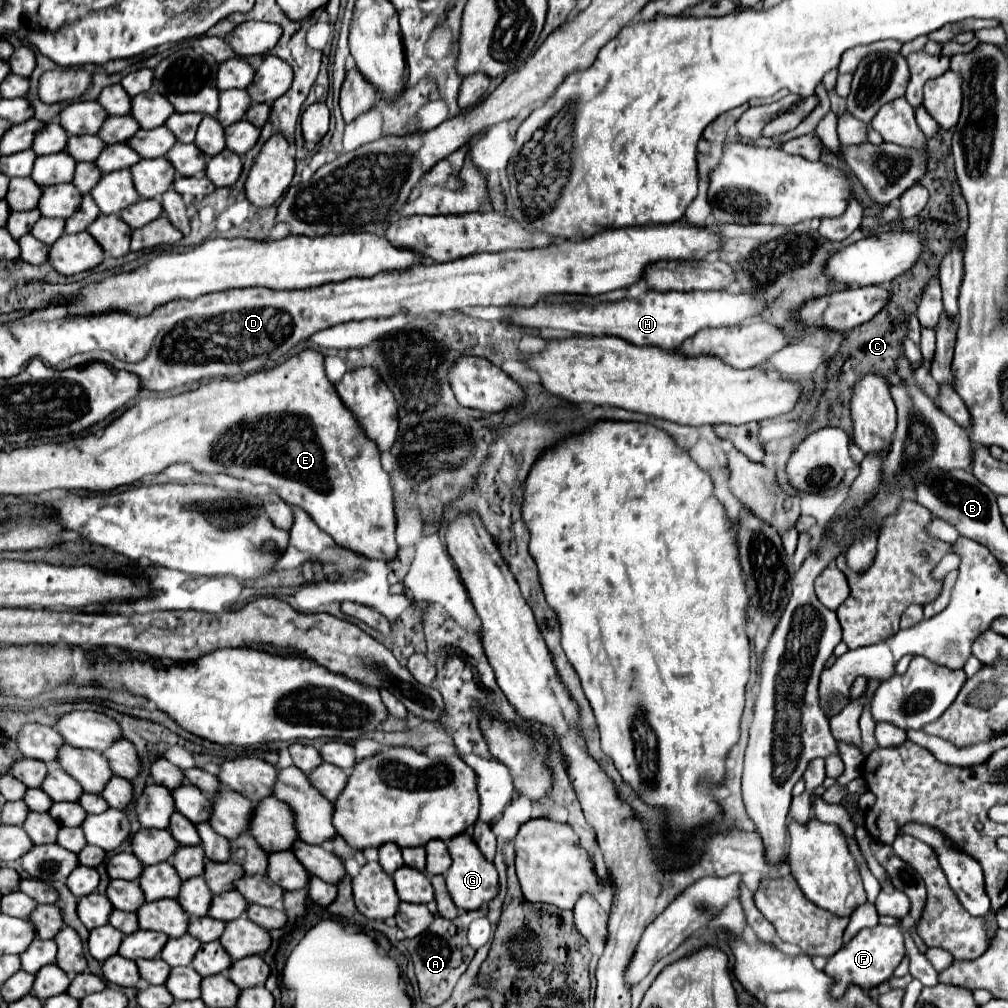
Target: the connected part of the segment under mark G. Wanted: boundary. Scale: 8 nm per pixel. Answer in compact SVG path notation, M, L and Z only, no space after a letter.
M467 834L453 836L447 846L449 846L449 854L453 858L451 868L445 872L449 894L457 908L479 910L485 902L489 902L491 898L497 896L497 886L499 886L497 870L495 870L493 862L485 862L485 856L481 854L481 850L477 850L477 844Z

